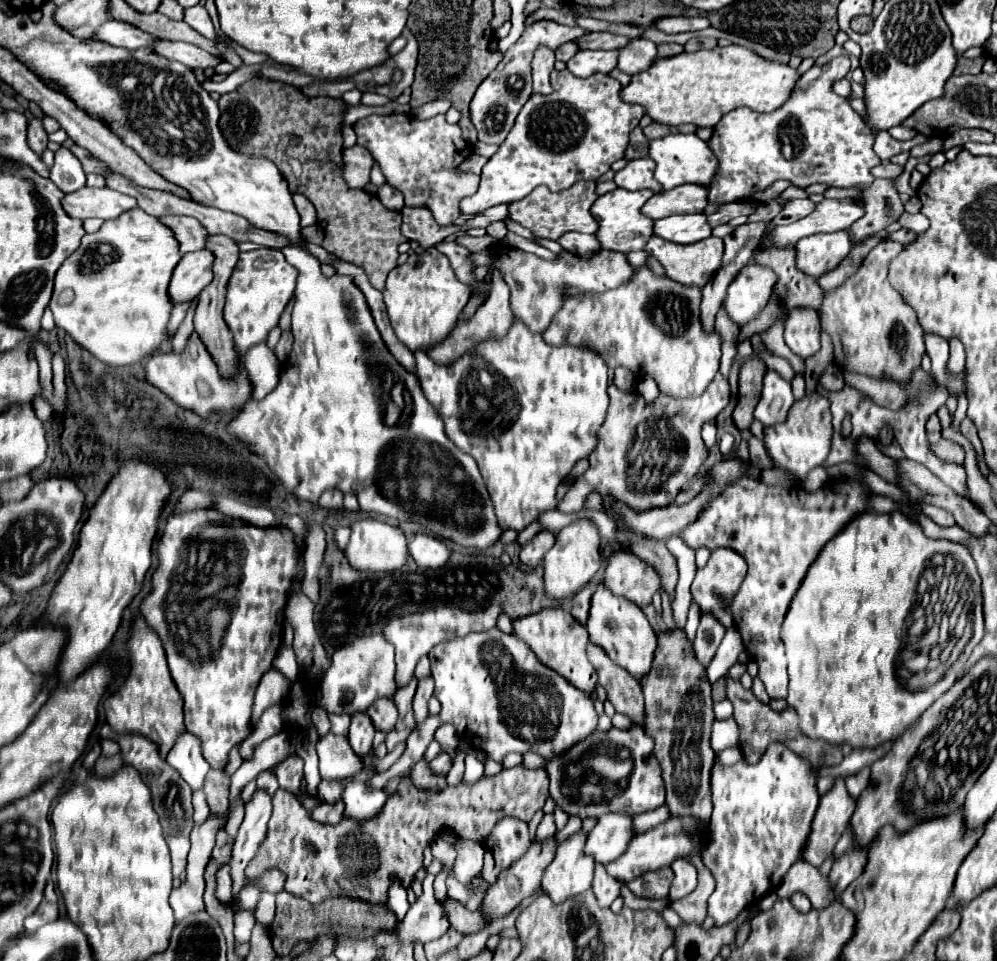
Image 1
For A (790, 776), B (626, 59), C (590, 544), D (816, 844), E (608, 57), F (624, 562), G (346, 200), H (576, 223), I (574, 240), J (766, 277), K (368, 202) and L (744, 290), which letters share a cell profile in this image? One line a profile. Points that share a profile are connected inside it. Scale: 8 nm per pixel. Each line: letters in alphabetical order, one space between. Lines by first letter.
A
B
C
D
E
F
G K
H
I
J L

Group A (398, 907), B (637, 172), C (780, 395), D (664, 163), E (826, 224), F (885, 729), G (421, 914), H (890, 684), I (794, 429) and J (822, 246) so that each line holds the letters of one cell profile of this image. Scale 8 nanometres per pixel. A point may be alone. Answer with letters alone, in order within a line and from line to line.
A
B
C
D
E
F H
G
I
J

